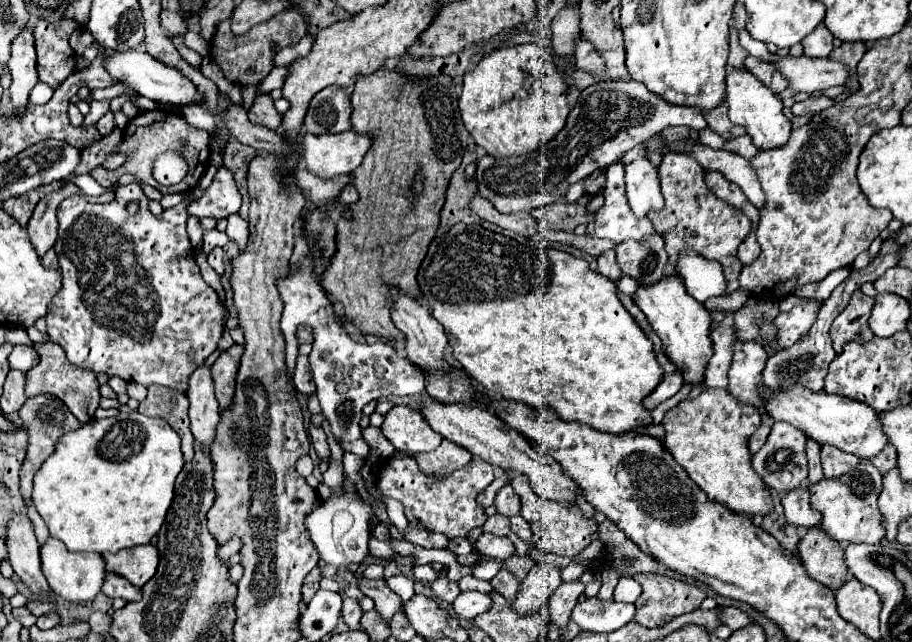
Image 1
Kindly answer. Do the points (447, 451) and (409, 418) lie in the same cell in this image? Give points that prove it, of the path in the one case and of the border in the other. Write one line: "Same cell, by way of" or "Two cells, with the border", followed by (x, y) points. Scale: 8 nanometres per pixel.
Two cells, with the border (415, 455), (436, 450), (436, 448), (438, 448), (438, 446), (440, 446), (440, 444), (442, 443), (443, 439)

